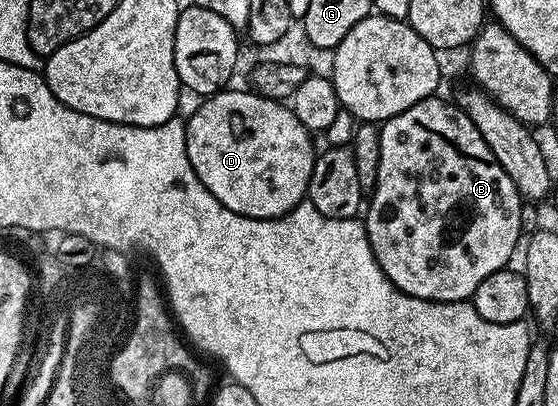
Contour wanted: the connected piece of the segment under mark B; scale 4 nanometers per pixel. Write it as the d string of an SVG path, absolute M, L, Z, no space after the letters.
M436 95L427 97L421 103L401 111L401 115L389 118L388 121L382 122L379 130L380 135L380 166L377 167L377 179L374 189L370 190L369 200L365 205L365 224L369 243L381 271L391 280L401 291L405 291L414 297L420 297L426 301L466 301L474 298L477 287L489 275L493 275L498 269L508 268L511 256L515 253L515 248L521 245L521 213L524 202L519 196L517 187L509 175L497 163L493 151L489 151L489 143L481 139L481 131L473 127L469 115L459 108L458 104L442 101L442 96Z

